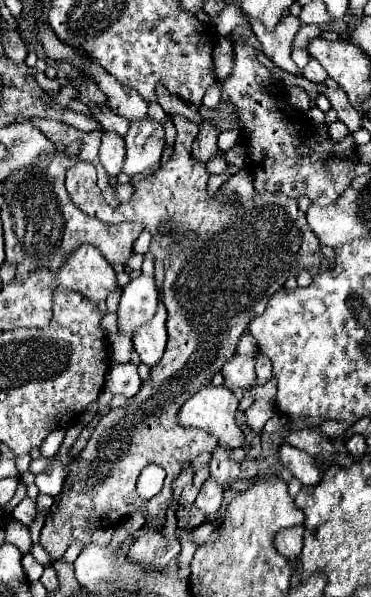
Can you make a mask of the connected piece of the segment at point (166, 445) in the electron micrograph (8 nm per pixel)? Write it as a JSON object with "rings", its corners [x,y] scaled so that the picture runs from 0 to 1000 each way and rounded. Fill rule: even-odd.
{"rings":[[[458,191],[458,201],[474,211],[474,238],[469,255],[447,275],[437,275],[410,295],[383,298],[367,308],[356,338],[323,342],[313,352],[302,352],[307,365],[334,369],[372,369],[388,375],[394,385],[410,392],[410,405],[420,405],[420,429],[442,439],[442,479],[437,479],[437,506],[453,519],[453,580],[437,596],[437,603],[404,616],[399,637],[377,647],[372,660],[350,667],[329,687],[296,687],[270,700],[270,707],[253,714],[248,730],[237,734],[226,754],[210,760],[205,774],[194,774],[194,787],[183,794],[178,817],[167,824],[156,858],[124,864],[124,878],[108,894],[108,915],[129,921],[129,928],[156,938],[173,931],[178,918],[194,908],[243,911],[243,898],[264,884],[302,884],[329,868],[356,864],[361,858],[383,854],[388,868],[399,874],[437,874],[453,848],[453,834],[464,827],[464,804],[491,791],[491,777],[518,774],[544,757],[571,757],[588,747],[588,737],[544,720],[501,720],[474,707],[474,690],[485,680],[528,660],[544,647],[571,640],[571,630],[598,620],[604,606],[631,596],[636,576],[668,553],[668,543],[679,533],[701,529],[728,503],[728,496],[765,479],[765,472],[782,462],[782,442],[787,442],[787,462],[803,462],[803,456],[836,452],[846,456],[868,439],[868,419],[863,405],[836,385],[819,355],[809,355],[798,332],[765,328],[755,322],[717,322],[690,325],[685,342],[652,345],[636,358],[609,358],[593,352],[593,338],[577,332],[577,325],[561,322],[561,285],[544,271],[534,271],[518,261],[518,238],[534,224],[534,208],[512,204],[507,198],[485,191]],[[496,392],[534,392],[539,405],[539,436],[501,436],[496,425],[485,429],[453,429],[447,415],[458,405],[491,402]],[[426,777],[447,787],[442,817],[431,827],[420,827],[404,838],[377,838],[367,827],[367,804],[388,781]]]}

